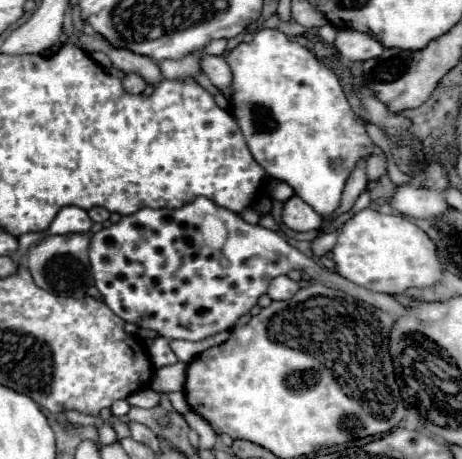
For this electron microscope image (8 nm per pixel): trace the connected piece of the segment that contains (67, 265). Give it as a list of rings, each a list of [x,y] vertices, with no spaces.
[[[85,233],[85,235],[51,235],[45,237],[41,243],[33,245],[27,251],[27,257],[29,257],[29,271],[35,277],[37,287],[53,295],[83,299],[87,295],[87,289],[95,285],[89,261],[89,243],[91,235]]]

